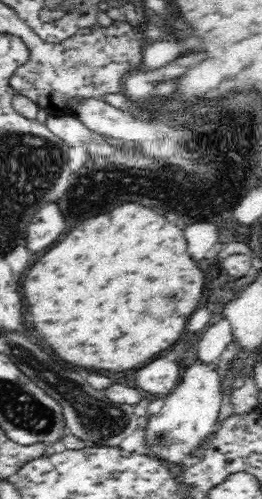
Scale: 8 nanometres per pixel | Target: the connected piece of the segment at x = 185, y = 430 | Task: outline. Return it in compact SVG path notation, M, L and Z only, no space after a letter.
M197 359L185 368L181 372L181 382L177 390L163 397L163 406L159 412L148 416L147 425L143 430L146 454L166 461L175 469L193 462L190 456L191 450L195 450L201 441L217 430L221 394L221 380L215 363L205 363Z

